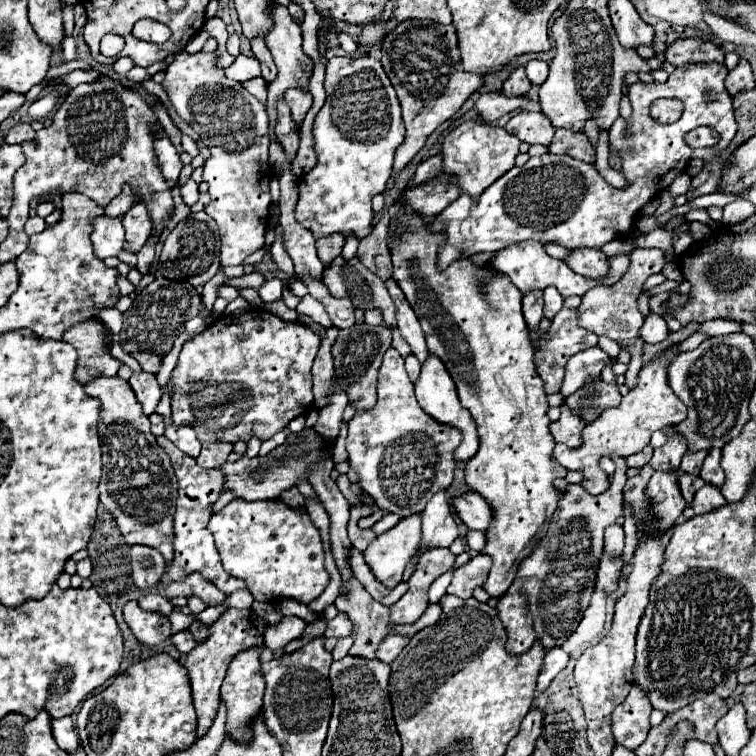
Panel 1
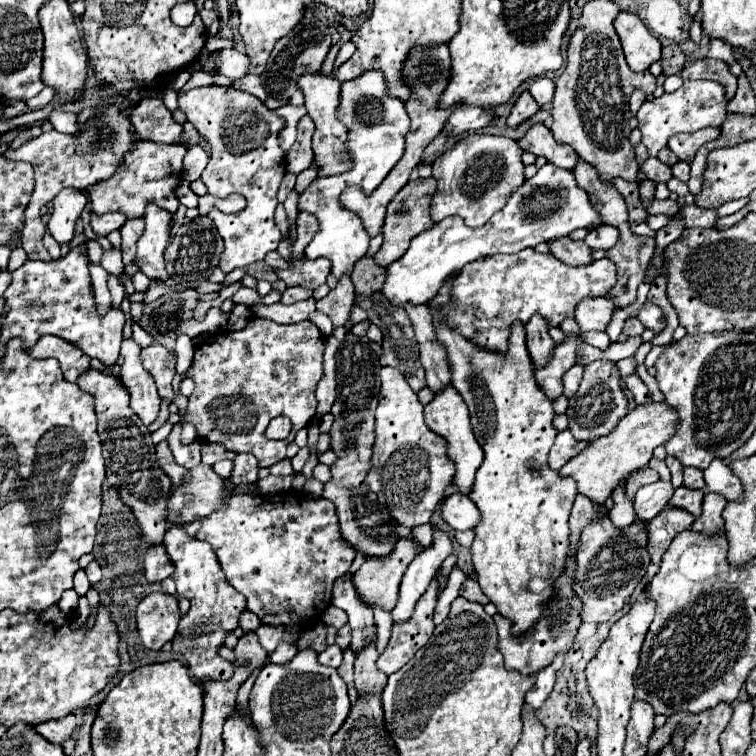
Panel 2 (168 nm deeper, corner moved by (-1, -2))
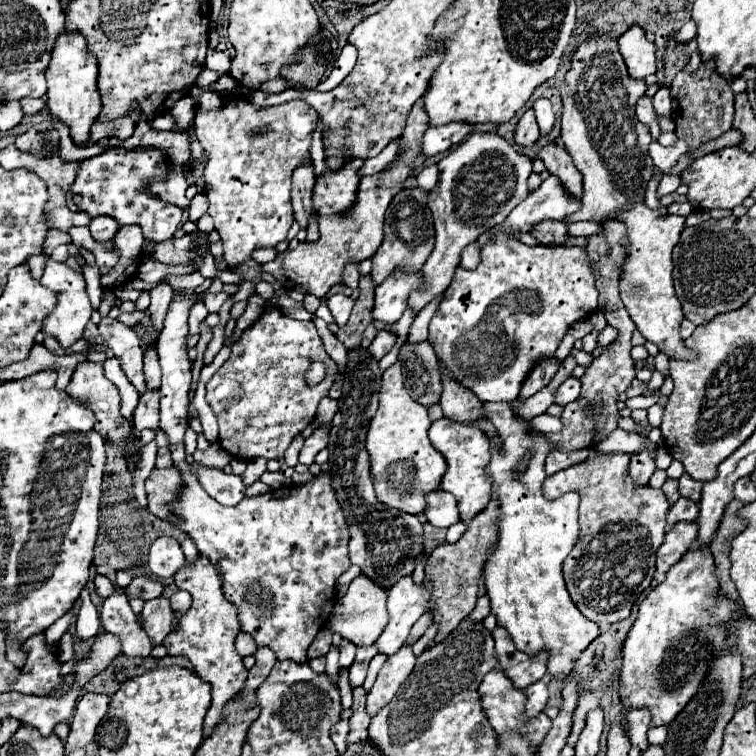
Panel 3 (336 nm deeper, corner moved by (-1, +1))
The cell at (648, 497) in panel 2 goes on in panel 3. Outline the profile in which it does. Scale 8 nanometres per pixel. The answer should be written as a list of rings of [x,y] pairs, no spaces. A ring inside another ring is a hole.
[[[668,479],[668,481],[662,485],[662,491],[666,493],[670,505],[672,505],[674,501],[678,501],[678,497],[680,497],[680,493],[678,493],[678,481],[676,481],[676,479]]]

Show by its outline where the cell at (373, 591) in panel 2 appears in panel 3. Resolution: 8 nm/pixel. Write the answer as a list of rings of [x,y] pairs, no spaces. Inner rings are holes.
[[[364,575],[356,577],[350,583],[348,593],[344,597],[340,597],[332,609],[332,617],[328,619],[330,631],[338,633],[342,639],[346,639],[358,647],[368,647],[368,645],[376,643],[376,639],[380,637],[380,633],[384,631],[384,627],[388,623],[386,597],[388,597],[388,593],[384,589],[380,589],[378,585],[374,585],[374,581],[370,581]]]

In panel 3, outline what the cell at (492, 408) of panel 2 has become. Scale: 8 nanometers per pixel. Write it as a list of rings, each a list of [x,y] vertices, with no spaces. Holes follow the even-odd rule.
[[[484,403],[484,409],[486,419],[496,425],[502,439],[502,451],[492,447],[492,461],[488,465],[494,477],[494,497],[500,501],[500,539],[496,549],[490,551],[484,571],[492,615],[508,631],[518,651],[530,657],[542,651],[550,653],[548,673],[552,679],[566,679],[580,653],[600,635],[598,625],[588,621],[572,603],[562,579],[562,563],[580,533],[578,495],[566,493],[556,501],[548,501],[542,495],[542,481],[546,479],[544,459],[550,451],[548,441],[542,435],[530,435],[528,421],[518,421],[508,403]],[[526,451],[534,453],[530,465],[524,473],[516,475],[512,469]]]

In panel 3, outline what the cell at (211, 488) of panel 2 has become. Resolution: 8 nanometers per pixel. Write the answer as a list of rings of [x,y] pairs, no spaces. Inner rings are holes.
[[[176,467],[152,469],[150,477],[146,479],[148,511],[156,513],[160,519],[174,521],[174,517],[170,515],[168,503],[172,503],[180,493],[180,483],[182,483],[182,475]]]

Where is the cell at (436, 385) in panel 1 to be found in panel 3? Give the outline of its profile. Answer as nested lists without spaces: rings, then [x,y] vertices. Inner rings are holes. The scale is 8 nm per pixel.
[[[440,419],[432,423],[430,441],[444,455],[448,463],[448,469],[440,481],[440,489],[456,497],[460,521],[470,521],[480,513],[480,509],[486,509],[488,501],[492,499],[490,497],[492,481],[490,477],[486,477],[486,465],[490,463],[490,441],[478,427],[454,423],[448,419]]]

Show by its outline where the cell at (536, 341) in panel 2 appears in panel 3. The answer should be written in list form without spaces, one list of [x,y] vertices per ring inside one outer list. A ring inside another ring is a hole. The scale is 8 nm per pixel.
[[[548,359],[548,361],[538,363],[534,367],[534,371],[528,375],[528,379],[524,381],[518,399],[528,399],[534,393],[538,393],[542,387],[546,387],[550,383],[550,379],[554,377],[554,373],[558,371],[558,367],[560,367],[560,363],[556,359]]]

